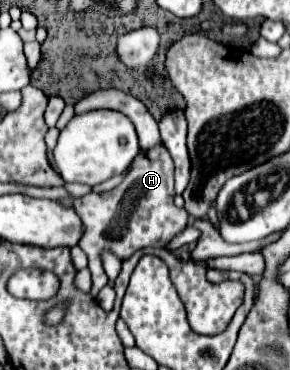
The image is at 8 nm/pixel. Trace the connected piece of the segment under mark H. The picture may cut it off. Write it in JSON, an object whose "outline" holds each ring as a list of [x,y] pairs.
{"outline":[[[164,143],[140,151],[118,187],[100,195],[88,193],[78,197],[72,201],[72,207],[86,225],[78,247],[88,255],[88,269],[92,271],[92,297],[96,297],[98,291],[108,283],[100,261],[102,249],[110,249],[120,259],[126,259],[142,247],[164,247],[188,225],[188,213],[174,205],[174,163]]]}

